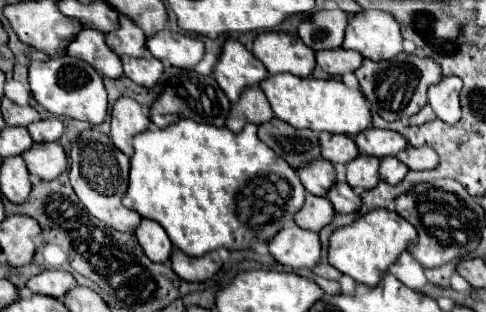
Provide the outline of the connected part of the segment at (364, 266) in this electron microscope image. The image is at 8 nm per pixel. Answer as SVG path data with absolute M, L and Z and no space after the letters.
M373 210L359 218L357 222L343 226L331 234L329 240L329 262L343 274L365 286L377 286L383 274L397 262L397 258L409 250L409 246L417 240L417 230L391 210Z

